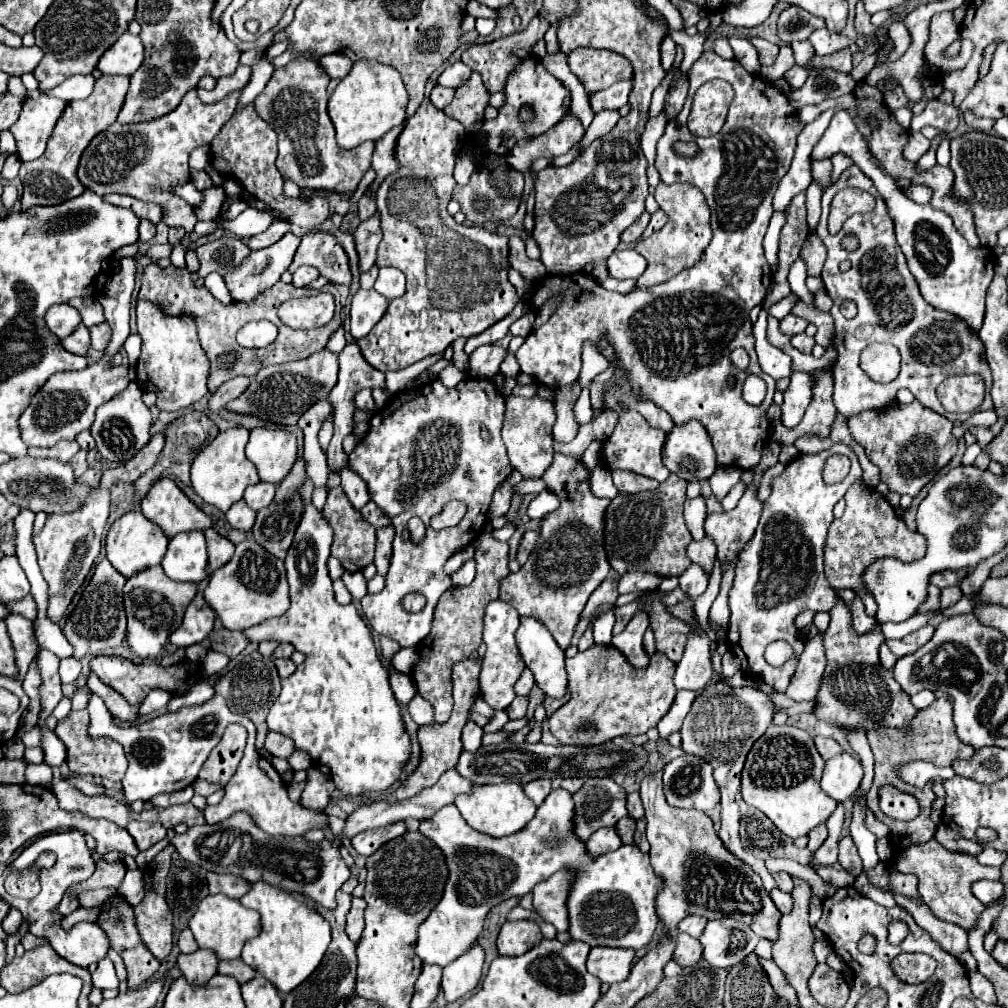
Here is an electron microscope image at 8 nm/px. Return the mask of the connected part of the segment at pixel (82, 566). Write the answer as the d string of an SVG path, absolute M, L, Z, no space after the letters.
M154 434L152 440L148 442L148 446L144 446L144 450L140 450L134 458L130 458L122 466L106 470L100 478L100 486L92 492L92 498L84 498L84 502L80 504L78 510L74 510L72 514L48 514L42 532L34 538L34 548L38 554L38 564L40 564L42 576L48 582L46 616L54 624L60 624L60 620L64 618L76 590L84 584L84 580L100 552L102 530L106 526L108 512L110 512L110 506L108 506L110 486L116 482L134 482L136 478L140 478L148 468L152 468L156 464L156 458L162 452L162 448L164 448L164 436Z

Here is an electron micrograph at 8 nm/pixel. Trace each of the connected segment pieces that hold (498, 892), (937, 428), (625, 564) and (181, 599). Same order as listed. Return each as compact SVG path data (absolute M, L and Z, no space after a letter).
M558 788L548 794L548 798L538 806L536 816L524 826L524 830L508 836L508 838L492 838L486 834L480 834L478 830L472 830L462 814L456 810L454 804L444 806L438 810L432 818L420 820L420 834L424 834L430 842L440 846L446 862L448 862L448 882L444 886L444 894L440 898L440 904L430 912L430 916L420 924L418 930L418 942L416 942L416 954L422 958L424 964L438 964L448 966L468 946L472 946L478 936L482 934L482 926L486 916L494 906L508 898L520 898L524 894L530 894L532 888L538 882L544 882L550 878L550 874L566 868L572 872L572 886L568 892L568 934L574 940L586 942L590 946L612 946L612 948L630 948L640 950L646 946L656 930L658 918L656 918L656 894L660 892L660 878L656 878L656 872L650 866L648 854L640 852L638 846L620 846L618 850L604 854L600 858L592 858L586 850L584 840L580 840L574 832L574 802L572 794L568 790Z
M916 400L910 404L894 404L892 410L886 412L862 412L850 418L848 426L852 438L880 468L882 482L888 484L892 492L908 494L912 498L952 460L958 446L958 440L952 436L952 422Z
M670 474L656 490L638 494L618 494L606 510L606 554L610 566L624 576L626 572L652 572L662 578L680 576L688 566L686 546L692 536L680 514L680 502L686 500L686 484Z
M160 564L130 576L124 586L124 608L128 616L126 640L132 652L140 658L156 658L164 650L168 636L180 626L184 610L192 602L194 594L196 594L196 584L170 580Z

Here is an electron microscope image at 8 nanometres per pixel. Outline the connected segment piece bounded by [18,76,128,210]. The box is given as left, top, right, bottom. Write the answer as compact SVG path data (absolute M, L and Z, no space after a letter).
M100 76L94 84L94 92L84 100L70 102L62 116L58 118L52 136L48 138L48 146L44 154L32 162L22 162L20 180L24 186L22 208L28 210L32 206L48 206L60 204L70 198L76 198L84 192L80 180L76 178L76 166L80 164L80 154L86 150L88 142L108 126L116 122L116 116L122 108L124 96L128 90L128 76Z

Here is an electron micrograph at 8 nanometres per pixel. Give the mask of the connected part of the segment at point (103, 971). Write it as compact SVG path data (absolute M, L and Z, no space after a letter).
M102 958L98 962L98 968L96 972L92 974L92 982L96 988L104 990L104 988L112 988L116 990L118 988L118 978L116 978L116 972L114 972L114 964L110 958Z

